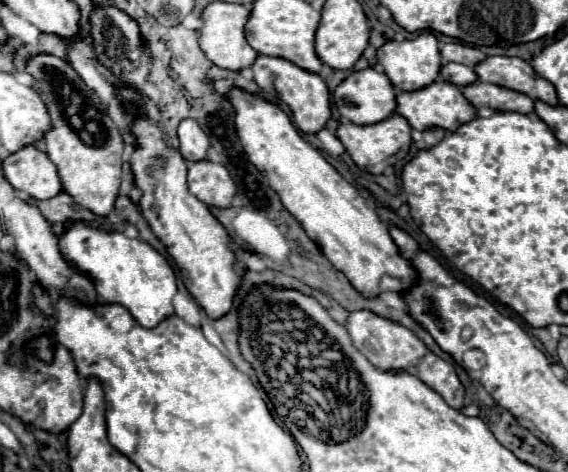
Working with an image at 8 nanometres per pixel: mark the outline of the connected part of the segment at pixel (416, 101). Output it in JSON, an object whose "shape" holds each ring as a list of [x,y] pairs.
{"shape":[[[436,81],[424,89],[418,89],[418,91],[400,93],[396,113],[406,117],[408,123],[412,125],[412,129],[418,129],[418,131],[426,131],[430,127],[456,131],[460,125],[464,125],[476,117],[476,109],[464,97],[462,89],[452,85],[452,83],[446,83],[446,81]]]}

